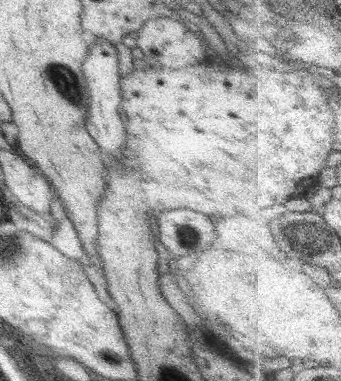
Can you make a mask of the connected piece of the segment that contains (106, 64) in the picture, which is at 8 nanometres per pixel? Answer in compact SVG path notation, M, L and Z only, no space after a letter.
M93 40L89 44L89 54L81 63L80 70L85 74L87 90L89 90L89 116L85 126L89 136L97 142L97 146L103 150L103 154L109 159L119 159L121 149L125 145L124 122L121 121L121 90L119 84L118 58L114 45L107 40Z

